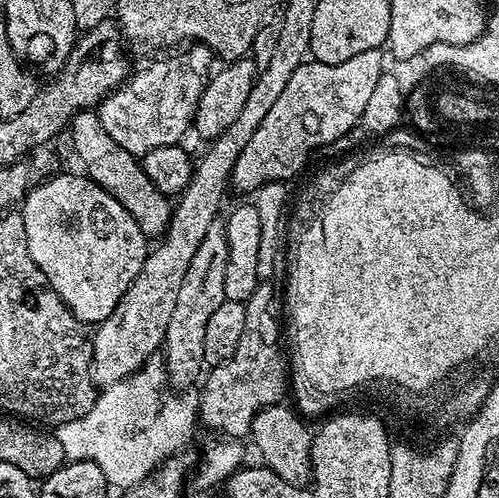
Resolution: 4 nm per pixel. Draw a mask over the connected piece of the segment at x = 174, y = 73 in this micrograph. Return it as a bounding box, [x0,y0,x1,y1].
[97,44,213,155]

